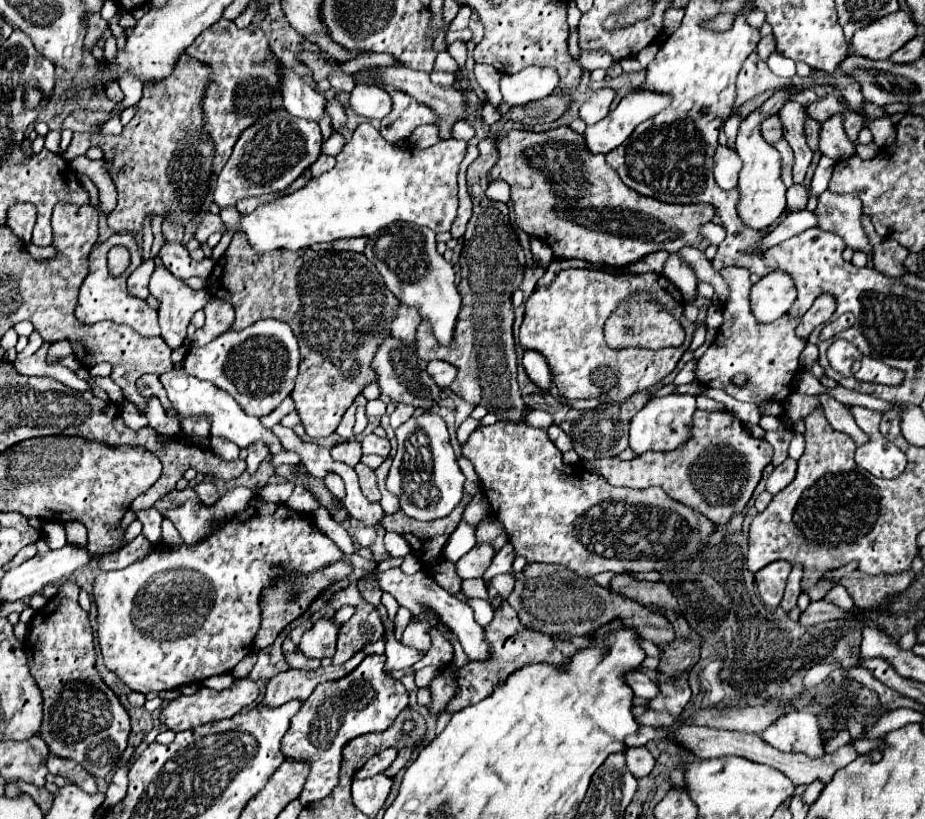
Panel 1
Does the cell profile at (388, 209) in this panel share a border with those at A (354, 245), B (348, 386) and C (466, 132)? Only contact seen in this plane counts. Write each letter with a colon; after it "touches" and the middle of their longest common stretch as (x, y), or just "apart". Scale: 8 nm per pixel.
A: touches (349, 237)
B: touches (271, 249)
C: touches (459, 139)

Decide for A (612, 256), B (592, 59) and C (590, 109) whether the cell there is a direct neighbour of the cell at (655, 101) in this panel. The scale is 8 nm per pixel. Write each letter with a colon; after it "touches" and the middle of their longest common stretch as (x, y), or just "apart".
A: touches (591, 149)
B: apart
C: touches (599, 121)

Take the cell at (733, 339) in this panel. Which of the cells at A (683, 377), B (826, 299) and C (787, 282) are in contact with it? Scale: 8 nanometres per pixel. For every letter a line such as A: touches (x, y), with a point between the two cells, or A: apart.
A: touches (696, 370)
B: touches (798, 332)
C: touches (754, 315)

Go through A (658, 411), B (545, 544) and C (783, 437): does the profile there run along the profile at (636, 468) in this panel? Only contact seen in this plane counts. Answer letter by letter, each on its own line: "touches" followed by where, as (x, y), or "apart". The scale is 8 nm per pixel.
A: touches (675, 447)
B: touches (649, 487)
C: touches (772, 447)

